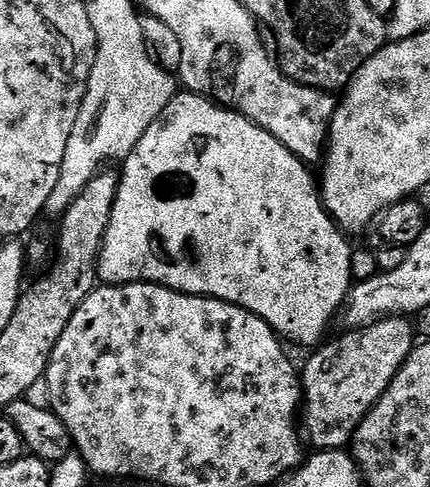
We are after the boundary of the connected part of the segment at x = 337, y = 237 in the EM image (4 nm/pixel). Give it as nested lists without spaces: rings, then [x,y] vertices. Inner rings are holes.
[[[178,93],[168,102],[166,114],[157,119],[146,129],[142,141],[138,141],[128,158],[123,160],[122,174],[118,197],[114,201],[114,213],[110,217],[110,229],[106,229],[104,244],[100,250],[100,265],[98,279],[104,285],[119,285],[122,283],[159,283],[161,287],[168,287],[172,291],[183,291],[185,295],[207,295],[209,299],[221,299],[227,303],[238,305],[269,323],[272,330],[281,340],[289,344],[301,343],[307,349],[315,348],[325,342],[329,334],[328,326],[332,318],[341,314],[347,304],[349,294],[354,286],[352,277],[353,244],[350,245],[349,236],[337,227],[328,210],[324,208],[317,180],[312,179],[309,168],[282,141],[270,137],[266,129],[254,125],[246,117],[236,111],[229,111],[219,103],[203,95]]]

